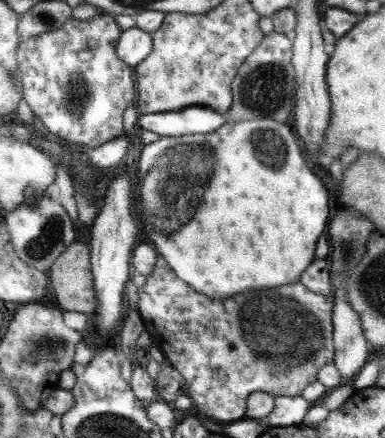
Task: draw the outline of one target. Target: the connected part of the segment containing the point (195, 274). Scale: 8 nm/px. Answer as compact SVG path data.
M187 106L186 108L176 110L176 112L155 112L154 114L141 114L138 115L137 121L135 122L135 126L141 130L150 130L150 132L154 132L157 134L159 138L156 141L150 142L148 146L144 145L144 150L140 151L140 162L138 162L138 174L136 174L136 178L138 180L138 184L136 186L136 190L134 196L136 196L136 192L138 192L138 198L136 198L136 202L138 202L138 220L140 222L144 222L144 234L148 236L148 240L152 242L154 245L154 250L158 251L164 261L170 269L174 272L174 275L178 277L180 280L183 280L187 286L196 292L196 294L202 294L202 296L206 296L206 298L210 298L210 300L224 300L224 298L230 298L230 296L234 296L236 292L242 292L242 290L246 290L246 288L272 288L272 286L280 286L280 284L290 284L298 281L298 276L300 276L304 270L306 270L306 266L309 266L310 262L314 260L314 244L316 244L316 240L322 235L322 232L325 232L327 228L327 224L329 222L328 219L328 194L324 189L322 182L310 171L310 165L303 159L302 149L300 147L300 143L298 139L294 135L294 131L283 122L276 122L272 120L272 118L253 118L250 120L241 120L241 121L231 121L227 118L226 114L218 114L214 112L214 110L209 109L208 107L201 106Z

